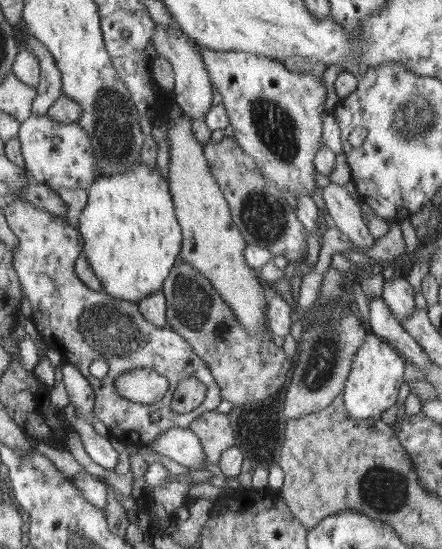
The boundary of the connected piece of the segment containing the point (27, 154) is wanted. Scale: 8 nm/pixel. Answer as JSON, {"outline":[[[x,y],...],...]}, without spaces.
{"outline":[[[31,115],[30,118],[22,121],[17,136],[22,144],[22,151],[25,166],[34,177],[34,182],[48,185],[51,189],[60,188],[84,188],[87,189],[96,180],[96,169],[98,169],[98,160],[96,160],[93,140],[89,134],[81,127],[77,121],[64,124],[55,121],[51,116]]]}

